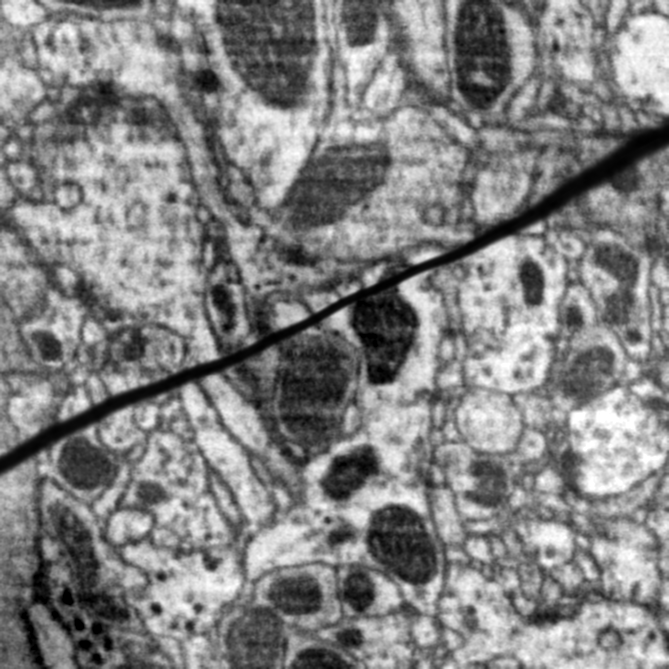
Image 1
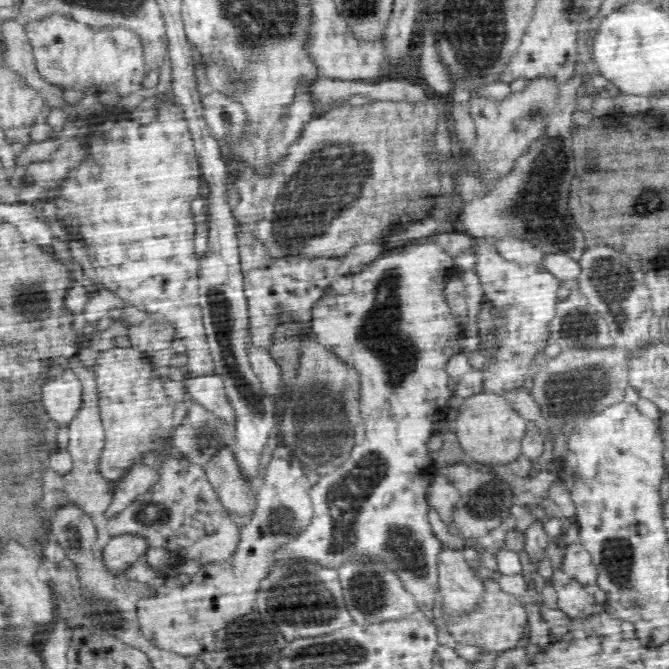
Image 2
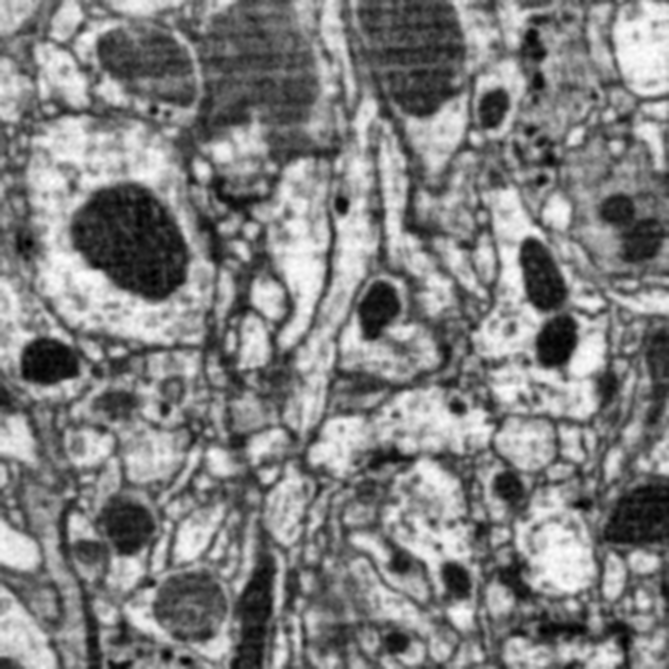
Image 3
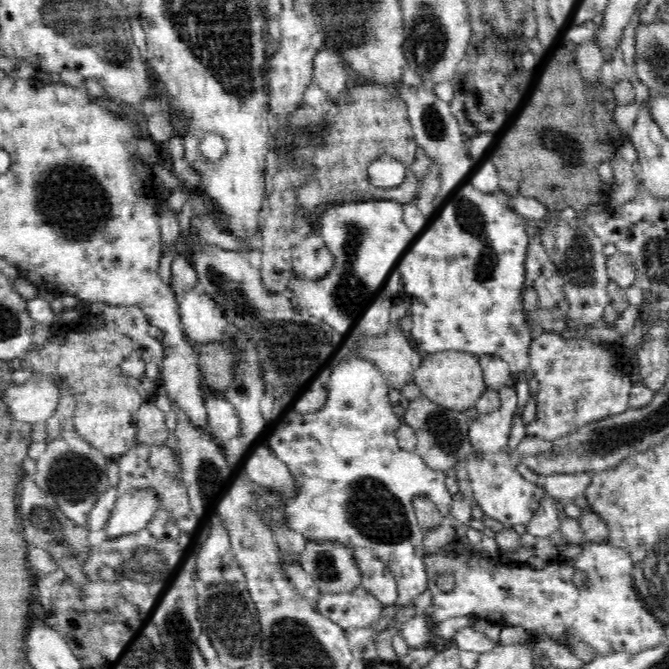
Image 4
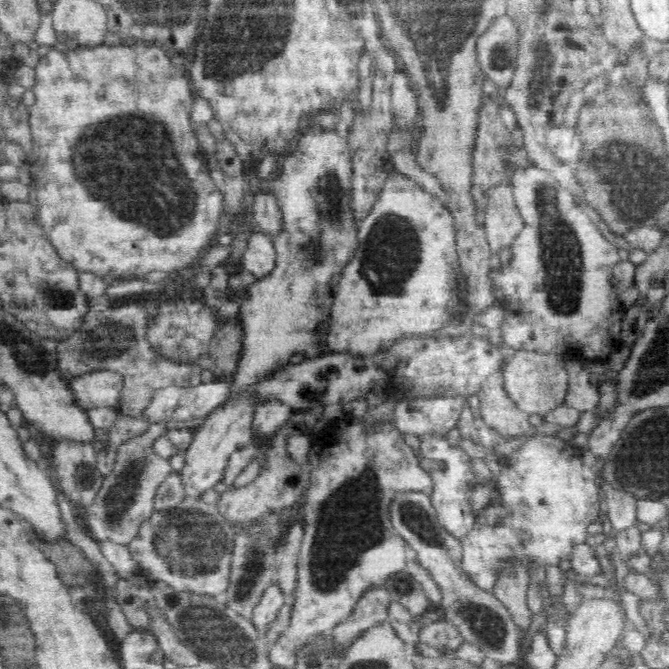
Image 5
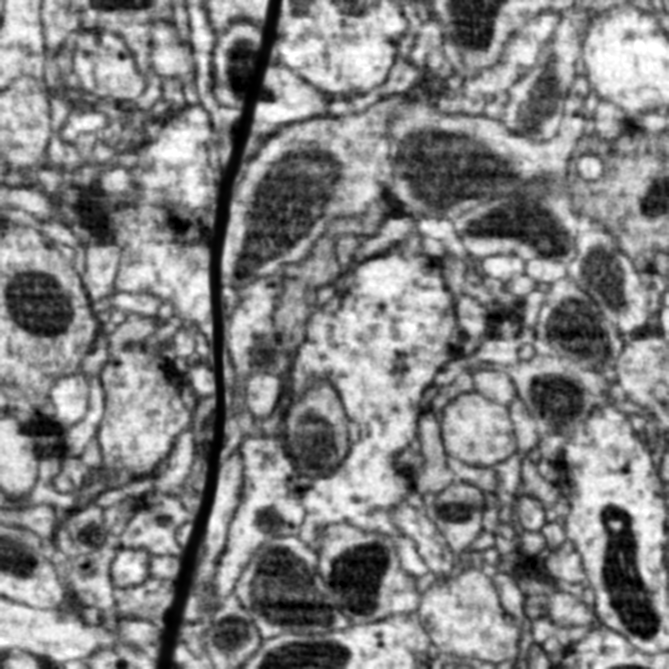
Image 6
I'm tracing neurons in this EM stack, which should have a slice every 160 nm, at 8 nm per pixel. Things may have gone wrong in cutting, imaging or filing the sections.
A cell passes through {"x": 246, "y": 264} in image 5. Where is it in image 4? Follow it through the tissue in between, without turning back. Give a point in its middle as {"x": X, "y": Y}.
{"x": 203, "y": 320}

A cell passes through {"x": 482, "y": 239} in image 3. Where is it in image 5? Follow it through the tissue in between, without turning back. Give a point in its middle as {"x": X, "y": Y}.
{"x": 503, "y": 223}

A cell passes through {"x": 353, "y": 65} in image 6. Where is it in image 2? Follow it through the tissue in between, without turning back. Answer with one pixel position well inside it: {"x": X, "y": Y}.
{"x": 336, "y": 51}

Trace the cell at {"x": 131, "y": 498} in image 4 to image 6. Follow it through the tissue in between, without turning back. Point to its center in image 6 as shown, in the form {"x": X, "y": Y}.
{"x": 132, "y": 566}

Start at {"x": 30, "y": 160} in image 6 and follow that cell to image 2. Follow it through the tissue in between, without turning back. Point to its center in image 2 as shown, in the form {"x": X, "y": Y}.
{"x": 6, "y": 99}

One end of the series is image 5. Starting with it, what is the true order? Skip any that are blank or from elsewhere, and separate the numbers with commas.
5, 3, 4, 1, 2, 6

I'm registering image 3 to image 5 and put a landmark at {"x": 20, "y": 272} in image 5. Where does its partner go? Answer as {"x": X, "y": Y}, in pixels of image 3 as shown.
{"x": 13, "y": 338}

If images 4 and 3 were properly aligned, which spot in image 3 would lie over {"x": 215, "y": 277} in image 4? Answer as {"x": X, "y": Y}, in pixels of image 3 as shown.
{"x": 275, "y": 325}

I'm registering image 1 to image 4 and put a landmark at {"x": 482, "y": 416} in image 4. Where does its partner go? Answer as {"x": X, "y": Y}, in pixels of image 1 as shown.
{"x": 522, "y": 458}

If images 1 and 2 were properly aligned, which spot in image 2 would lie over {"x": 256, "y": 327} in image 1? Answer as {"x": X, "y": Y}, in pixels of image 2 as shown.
{"x": 250, "y": 316}

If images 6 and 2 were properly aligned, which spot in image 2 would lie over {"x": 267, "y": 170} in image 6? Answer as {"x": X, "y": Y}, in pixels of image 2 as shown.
{"x": 284, "y": 174}

